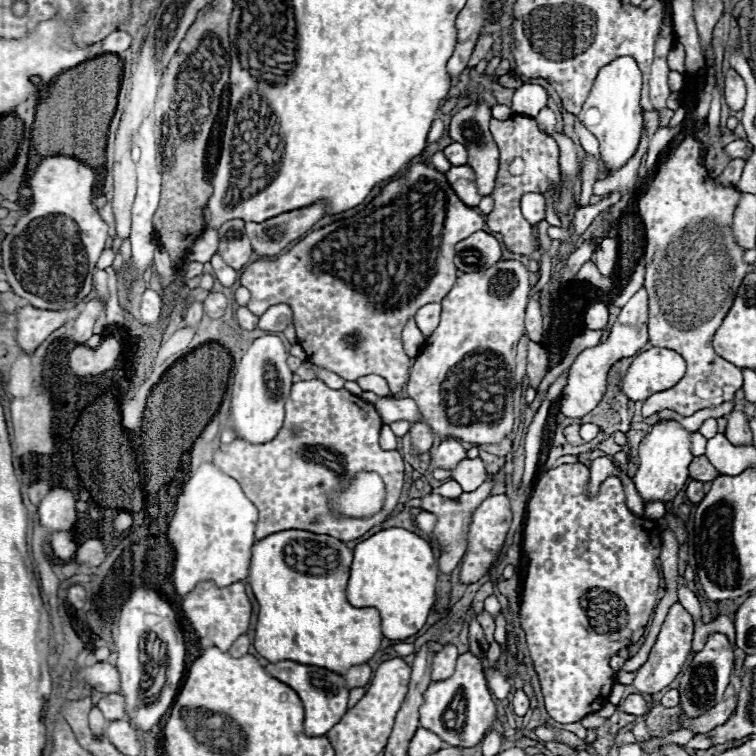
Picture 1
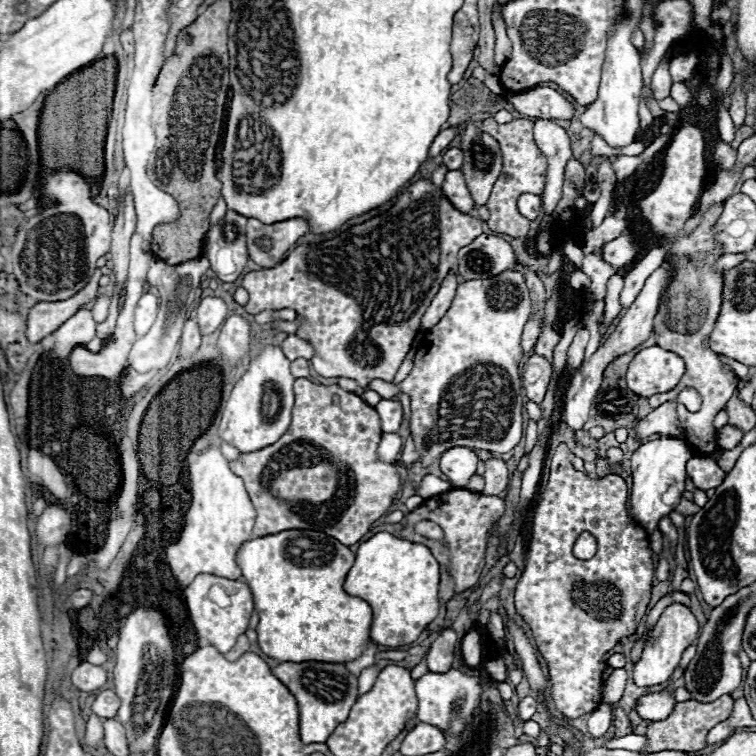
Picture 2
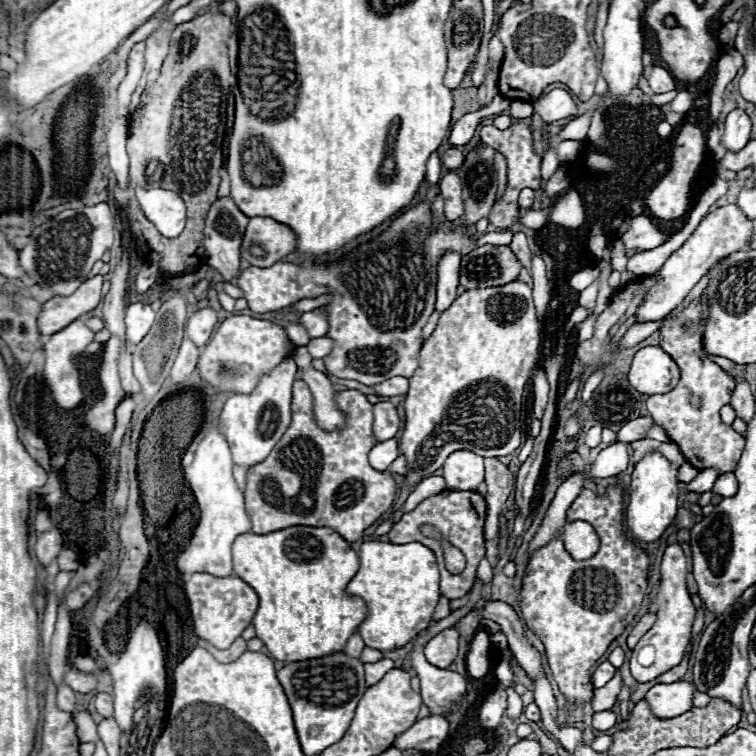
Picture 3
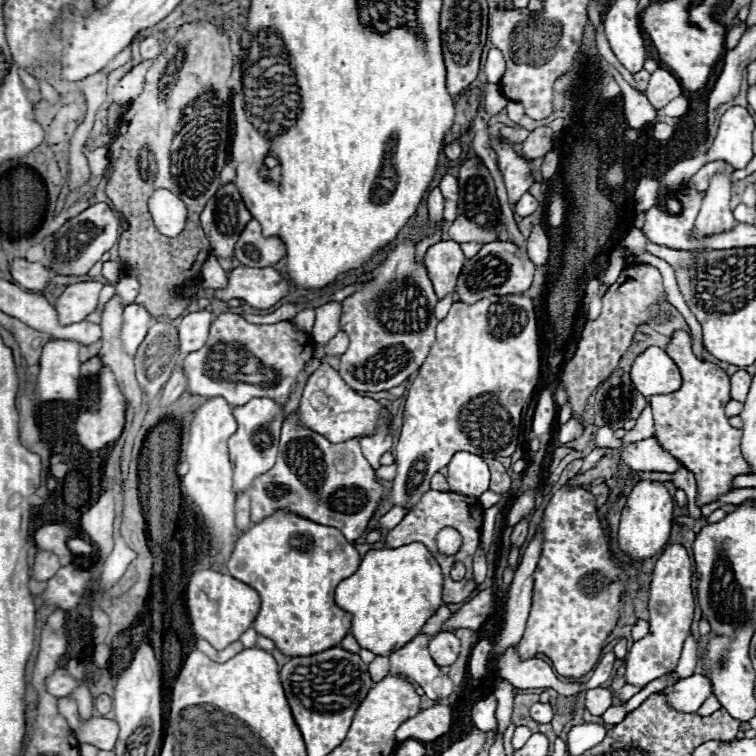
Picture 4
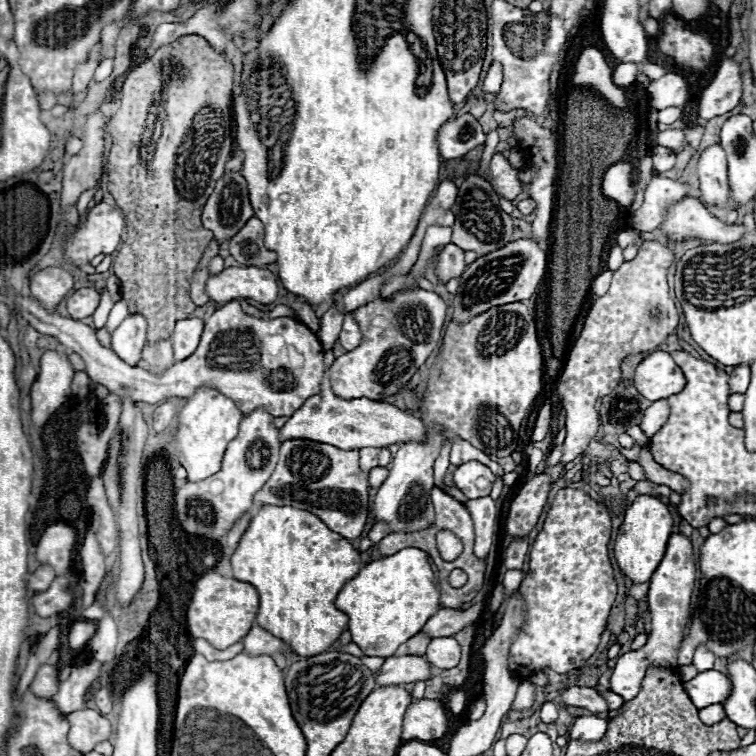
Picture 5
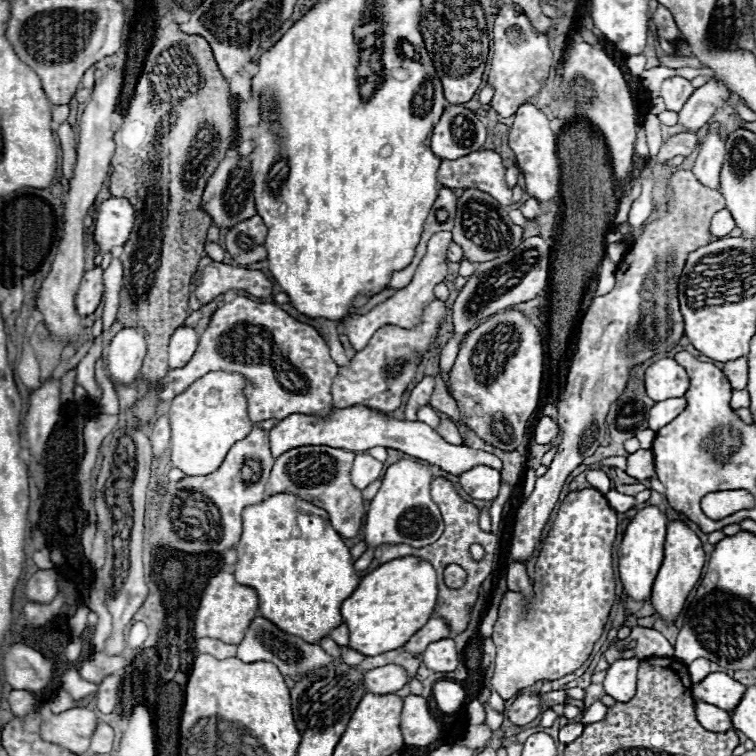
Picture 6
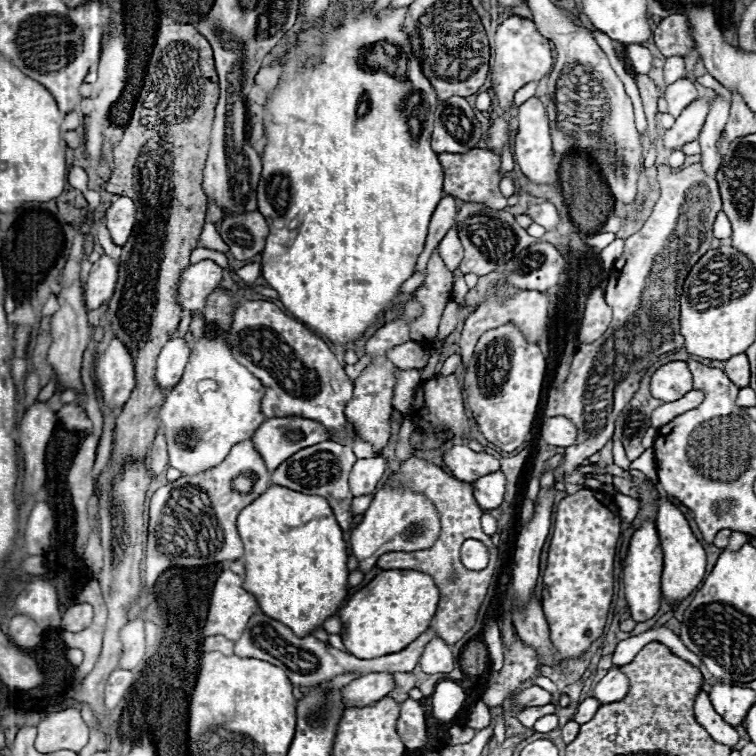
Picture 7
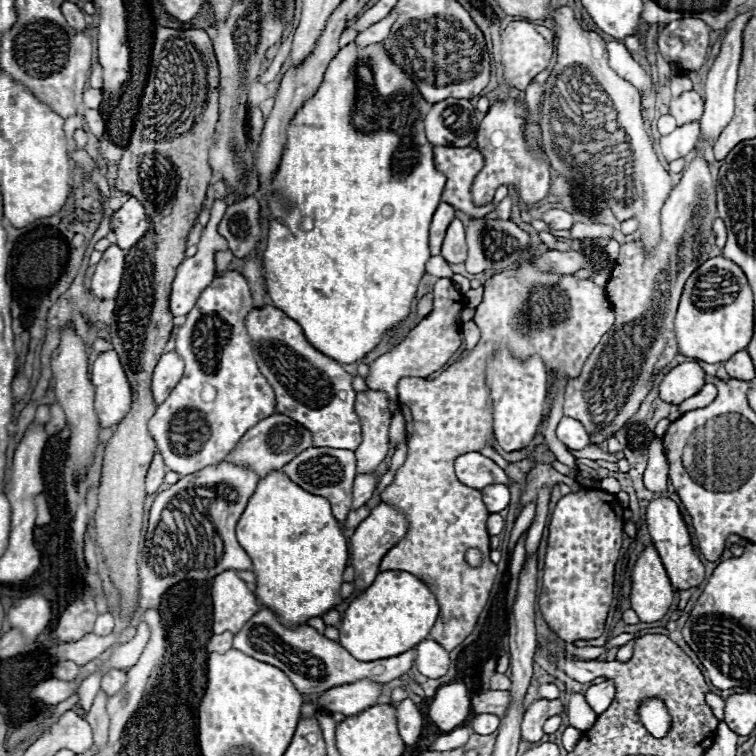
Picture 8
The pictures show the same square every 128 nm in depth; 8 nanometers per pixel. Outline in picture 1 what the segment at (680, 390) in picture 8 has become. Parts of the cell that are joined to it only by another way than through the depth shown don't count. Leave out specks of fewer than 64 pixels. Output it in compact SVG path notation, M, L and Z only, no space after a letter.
M654 346L634 358L622 380L622 392L634 402L646 400L656 392L672 388L684 374L686 362L678 352Z

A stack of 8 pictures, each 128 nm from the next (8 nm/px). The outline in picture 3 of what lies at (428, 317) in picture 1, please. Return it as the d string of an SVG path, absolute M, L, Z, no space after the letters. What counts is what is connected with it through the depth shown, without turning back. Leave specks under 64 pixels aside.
M444 252L438 262L438 284L436 284L436 310L444 312L456 300L458 288L458 270L460 270L460 252Z

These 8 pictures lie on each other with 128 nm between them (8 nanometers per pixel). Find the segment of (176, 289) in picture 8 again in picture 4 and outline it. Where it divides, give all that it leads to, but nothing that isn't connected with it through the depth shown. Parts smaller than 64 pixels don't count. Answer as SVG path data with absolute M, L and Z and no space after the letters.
M272 266L266 268L234 268L228 274L228 286L216 290L216 298L228 302L232 298L244 300L248 306L266 310L274 306L288 292L288 282Z

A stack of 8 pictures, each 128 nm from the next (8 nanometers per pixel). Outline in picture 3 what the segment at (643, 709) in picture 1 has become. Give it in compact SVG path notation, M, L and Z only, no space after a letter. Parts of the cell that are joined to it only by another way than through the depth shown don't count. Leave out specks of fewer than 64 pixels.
M684 680L672 684L656 684L648 690L646 700L658 718L674 718L692 708L694 692L694 684Z

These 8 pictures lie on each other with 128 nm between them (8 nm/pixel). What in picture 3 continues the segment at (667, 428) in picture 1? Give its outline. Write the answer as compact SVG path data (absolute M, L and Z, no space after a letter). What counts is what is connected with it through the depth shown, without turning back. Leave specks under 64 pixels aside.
M648 452L636 464L632 474L632 484L630 484L630 500L626 508L626 526L634 542L644 542L644 544L656 542L676 518L676 510L678 510L676 474L678 474L678 468L674 468L666 458L662 458L656 452Z

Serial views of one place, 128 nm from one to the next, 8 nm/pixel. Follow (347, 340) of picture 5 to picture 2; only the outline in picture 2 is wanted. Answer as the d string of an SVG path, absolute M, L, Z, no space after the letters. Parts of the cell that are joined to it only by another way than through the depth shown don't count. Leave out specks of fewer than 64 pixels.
M290 334L290 336L280 344L280 348L282 348L282 352L284 352L290 360L294 360L294 358L312 360L312 356L314 356L312 344L310 344L308 340L302 340L302 338L294 336L294 334Z

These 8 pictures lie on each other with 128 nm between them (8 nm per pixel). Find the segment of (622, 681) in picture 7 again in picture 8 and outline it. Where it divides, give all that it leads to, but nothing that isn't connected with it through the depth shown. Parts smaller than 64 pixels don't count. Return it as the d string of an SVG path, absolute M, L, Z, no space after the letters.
M610 680L602 682L602 684L596 684L596 686L590 686L588 692L586 692L586 702L590 704L590 708L596 712L596 714L602 714L610 702L614 700L614 684Z

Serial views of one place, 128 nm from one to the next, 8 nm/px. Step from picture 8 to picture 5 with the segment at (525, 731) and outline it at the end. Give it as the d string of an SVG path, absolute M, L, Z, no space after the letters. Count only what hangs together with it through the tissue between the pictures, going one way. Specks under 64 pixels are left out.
M520 682L520 688L518 688L516 700L512 704L512 710L514 712L528 712L528 710L532 710L534 702L536 702L536 684Z

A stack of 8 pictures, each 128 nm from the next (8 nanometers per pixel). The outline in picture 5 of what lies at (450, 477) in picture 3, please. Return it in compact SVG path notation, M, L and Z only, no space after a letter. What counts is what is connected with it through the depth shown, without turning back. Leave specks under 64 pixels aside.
M474 460L458 466L454 472L456 488L460 488L468 500L490 496L494 480L496 476L490 472L490 468Z

